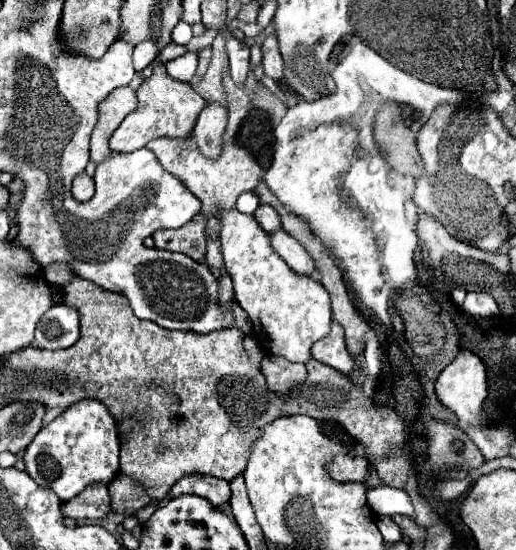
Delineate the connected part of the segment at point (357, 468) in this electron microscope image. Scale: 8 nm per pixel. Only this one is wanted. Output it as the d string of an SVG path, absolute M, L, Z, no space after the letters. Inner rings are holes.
M339 454L327 466L327 472L339 482L361 482L369 472L369 462L359 456Z

